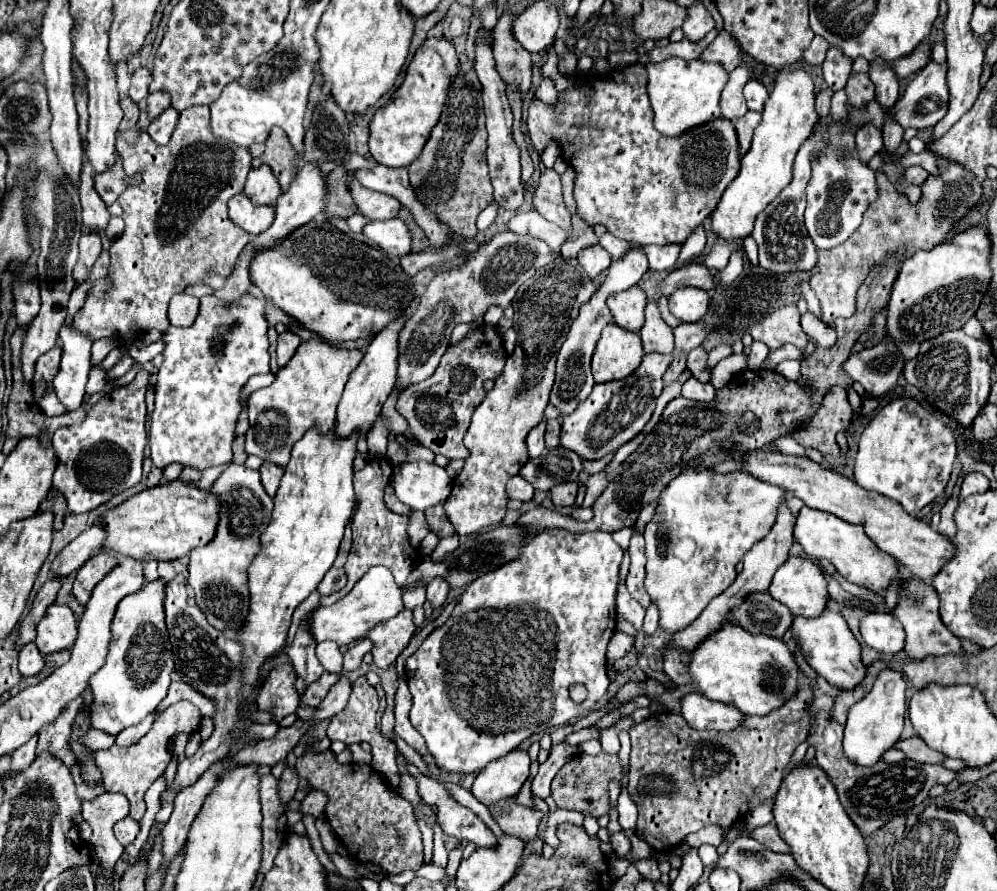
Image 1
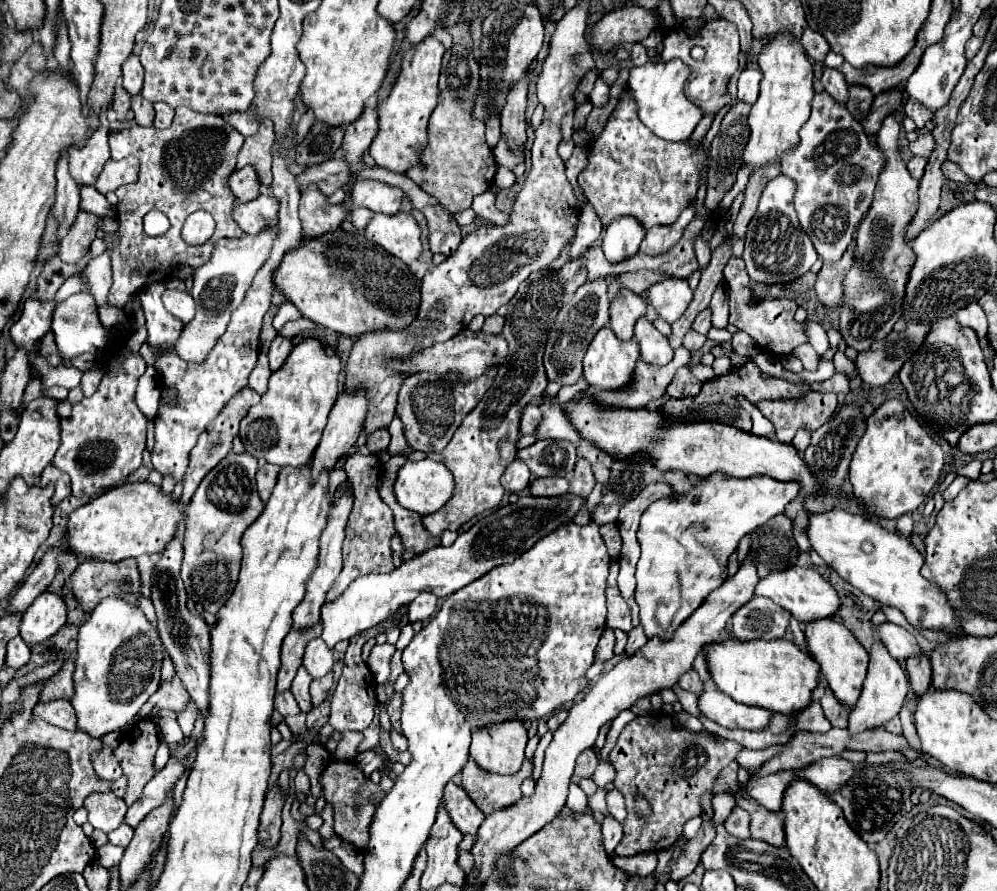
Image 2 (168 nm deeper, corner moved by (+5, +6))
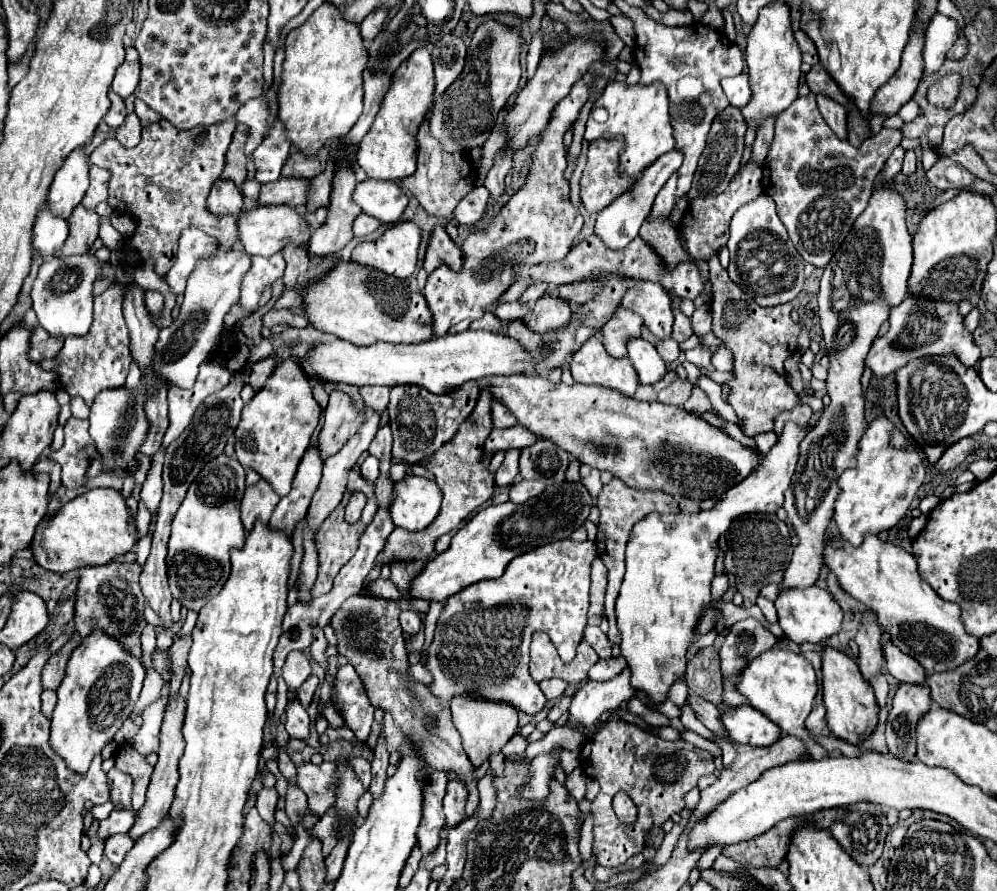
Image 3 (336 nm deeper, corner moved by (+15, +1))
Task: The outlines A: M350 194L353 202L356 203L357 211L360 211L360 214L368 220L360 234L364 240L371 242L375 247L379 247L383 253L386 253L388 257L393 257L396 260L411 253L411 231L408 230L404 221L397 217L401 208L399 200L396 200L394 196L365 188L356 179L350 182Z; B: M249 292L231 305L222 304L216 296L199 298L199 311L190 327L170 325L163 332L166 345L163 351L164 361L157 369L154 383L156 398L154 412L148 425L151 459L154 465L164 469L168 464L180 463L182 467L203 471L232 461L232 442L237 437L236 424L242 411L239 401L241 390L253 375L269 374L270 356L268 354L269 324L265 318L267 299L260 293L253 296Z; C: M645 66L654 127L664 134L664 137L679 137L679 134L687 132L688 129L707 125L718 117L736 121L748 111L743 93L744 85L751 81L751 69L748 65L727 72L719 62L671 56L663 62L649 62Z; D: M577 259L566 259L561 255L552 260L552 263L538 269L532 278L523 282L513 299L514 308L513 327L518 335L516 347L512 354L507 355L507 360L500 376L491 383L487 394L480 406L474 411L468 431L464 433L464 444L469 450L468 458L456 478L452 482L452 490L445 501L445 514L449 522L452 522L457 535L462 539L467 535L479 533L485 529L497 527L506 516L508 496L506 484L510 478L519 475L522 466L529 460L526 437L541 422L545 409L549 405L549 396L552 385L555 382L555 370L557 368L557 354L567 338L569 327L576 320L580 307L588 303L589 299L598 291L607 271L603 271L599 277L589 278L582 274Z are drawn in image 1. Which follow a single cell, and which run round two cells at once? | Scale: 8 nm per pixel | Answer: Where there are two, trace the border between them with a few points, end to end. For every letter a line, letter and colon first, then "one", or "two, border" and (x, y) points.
A: two, border (396, 217), (382, 220), (368, 221)
B: one
C: two, border (729, 72), (727, 82), (720, 95), (719, 108), (721, 116)
D: one

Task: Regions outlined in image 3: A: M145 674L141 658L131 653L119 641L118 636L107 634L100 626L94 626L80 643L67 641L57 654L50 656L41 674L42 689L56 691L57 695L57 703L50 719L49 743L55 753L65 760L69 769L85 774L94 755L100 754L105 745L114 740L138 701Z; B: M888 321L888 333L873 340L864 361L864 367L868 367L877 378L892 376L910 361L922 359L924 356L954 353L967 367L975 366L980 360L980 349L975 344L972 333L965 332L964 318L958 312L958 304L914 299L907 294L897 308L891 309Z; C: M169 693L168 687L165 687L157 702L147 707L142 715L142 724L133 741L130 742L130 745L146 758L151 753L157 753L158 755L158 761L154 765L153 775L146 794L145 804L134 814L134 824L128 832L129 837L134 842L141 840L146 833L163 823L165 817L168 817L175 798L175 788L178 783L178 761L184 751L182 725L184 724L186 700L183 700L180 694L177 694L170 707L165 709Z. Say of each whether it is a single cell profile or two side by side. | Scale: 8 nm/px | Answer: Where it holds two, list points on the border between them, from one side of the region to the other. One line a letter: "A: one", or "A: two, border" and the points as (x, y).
A: two, border (79, 643), (68, 656), (65, 674), (56, 690)
B: one
C: two, border (166, 709), (163, 712), (157, 752)

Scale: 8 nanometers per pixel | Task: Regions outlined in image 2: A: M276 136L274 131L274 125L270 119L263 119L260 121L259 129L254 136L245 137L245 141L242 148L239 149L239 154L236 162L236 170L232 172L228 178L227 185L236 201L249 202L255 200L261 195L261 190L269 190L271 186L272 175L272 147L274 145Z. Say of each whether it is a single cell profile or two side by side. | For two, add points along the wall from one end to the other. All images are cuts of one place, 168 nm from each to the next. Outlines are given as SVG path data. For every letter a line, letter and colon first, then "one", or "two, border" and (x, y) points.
A: two, border (236, 169), (250, 165), (254, 169), (260, 186)

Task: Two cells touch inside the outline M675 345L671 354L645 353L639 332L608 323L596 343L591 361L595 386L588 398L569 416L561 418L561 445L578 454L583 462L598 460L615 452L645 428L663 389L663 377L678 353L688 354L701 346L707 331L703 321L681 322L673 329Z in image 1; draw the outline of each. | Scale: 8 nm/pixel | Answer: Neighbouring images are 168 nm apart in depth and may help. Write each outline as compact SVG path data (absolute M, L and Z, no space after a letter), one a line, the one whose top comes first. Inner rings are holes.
M613 321L608 323L602 329L591 361L595 383L626 378L640 366L644 355L639 332L626 330Z
M703 321L695 323L681 322L673 329L675 345L671 354L645 353L642 363L632 374L622 380L595 383L588 398L578 404L569 416L561 418L561 445L578 454L583 462L598 460L615 452L639 434L645 428L656 407L656 398L663 389L663 377L672 359L678 353L688 354L701 346L707 331Z

